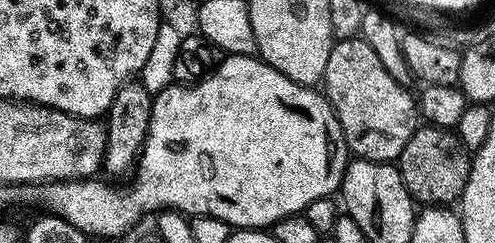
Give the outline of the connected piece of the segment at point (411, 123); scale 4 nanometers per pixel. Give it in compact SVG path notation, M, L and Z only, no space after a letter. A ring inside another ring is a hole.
M359 37L338 39L327 57L323 94L343 129L345 146L356 158L393 163L419 126L417 99L404 83L383 69L375 49Z

